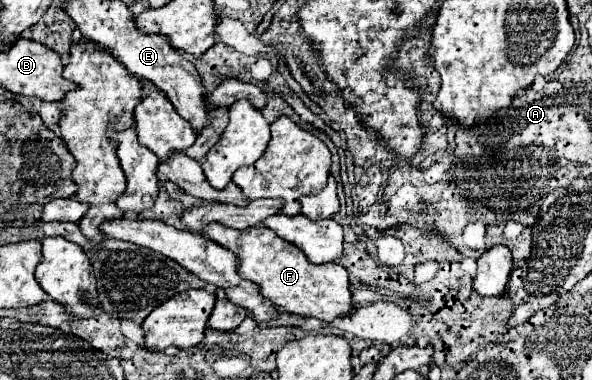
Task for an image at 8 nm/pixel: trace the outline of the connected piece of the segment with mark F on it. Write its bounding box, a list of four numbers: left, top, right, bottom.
[204,223,352,321]

